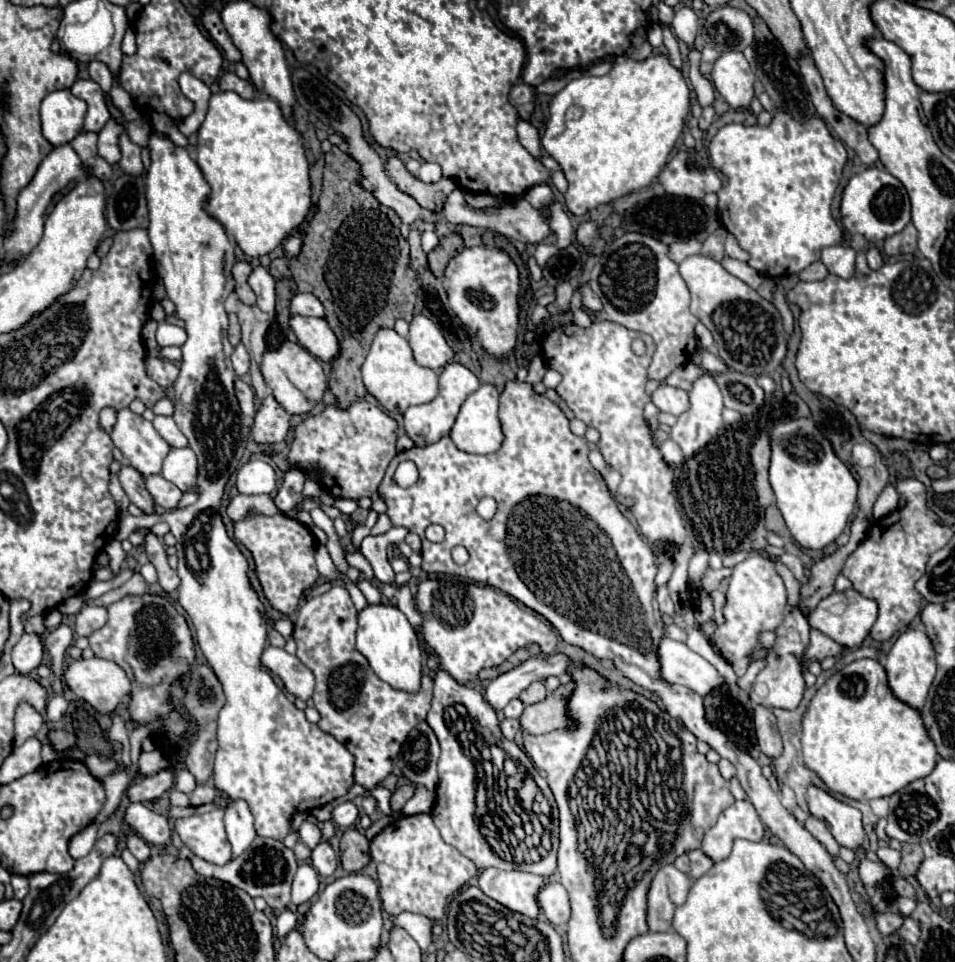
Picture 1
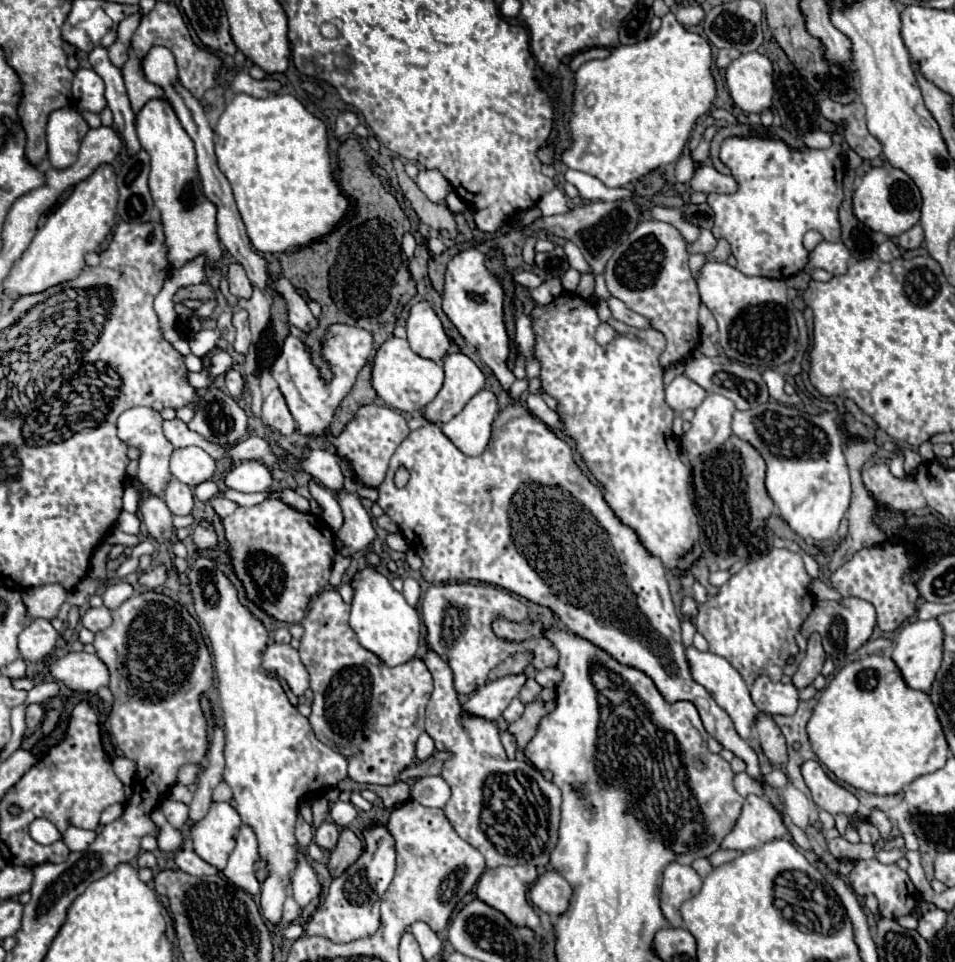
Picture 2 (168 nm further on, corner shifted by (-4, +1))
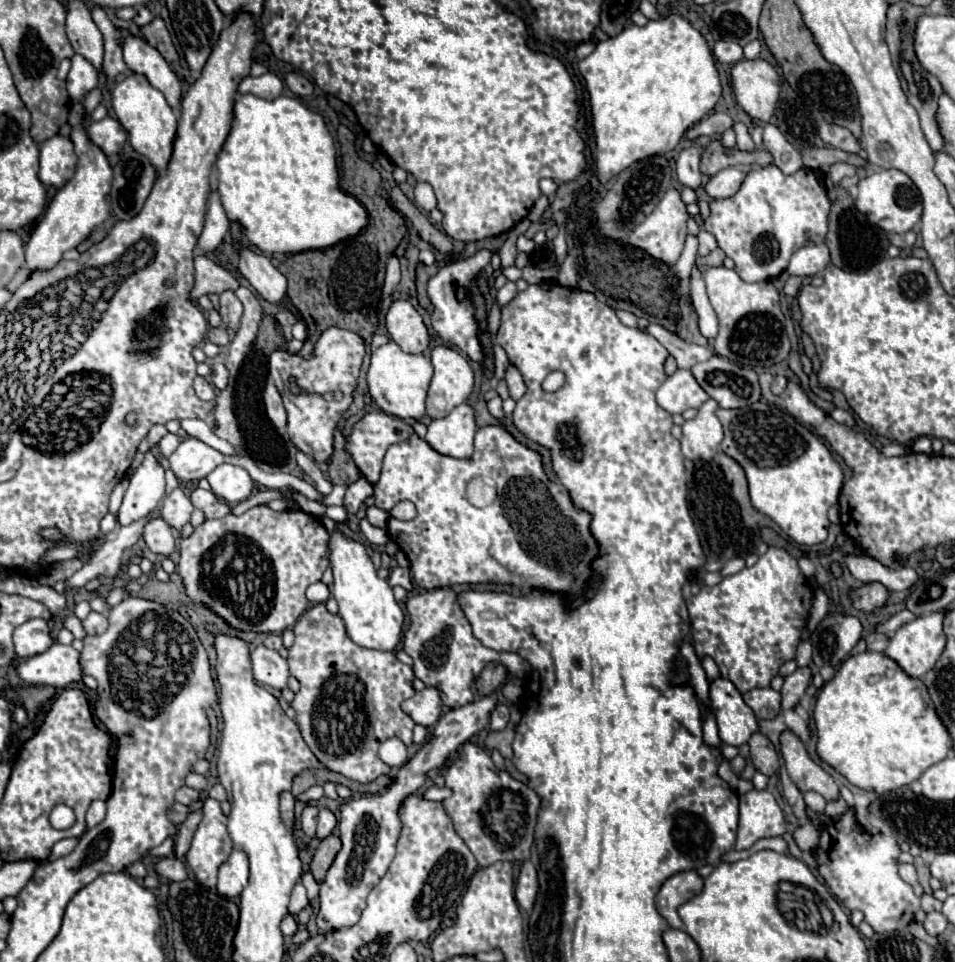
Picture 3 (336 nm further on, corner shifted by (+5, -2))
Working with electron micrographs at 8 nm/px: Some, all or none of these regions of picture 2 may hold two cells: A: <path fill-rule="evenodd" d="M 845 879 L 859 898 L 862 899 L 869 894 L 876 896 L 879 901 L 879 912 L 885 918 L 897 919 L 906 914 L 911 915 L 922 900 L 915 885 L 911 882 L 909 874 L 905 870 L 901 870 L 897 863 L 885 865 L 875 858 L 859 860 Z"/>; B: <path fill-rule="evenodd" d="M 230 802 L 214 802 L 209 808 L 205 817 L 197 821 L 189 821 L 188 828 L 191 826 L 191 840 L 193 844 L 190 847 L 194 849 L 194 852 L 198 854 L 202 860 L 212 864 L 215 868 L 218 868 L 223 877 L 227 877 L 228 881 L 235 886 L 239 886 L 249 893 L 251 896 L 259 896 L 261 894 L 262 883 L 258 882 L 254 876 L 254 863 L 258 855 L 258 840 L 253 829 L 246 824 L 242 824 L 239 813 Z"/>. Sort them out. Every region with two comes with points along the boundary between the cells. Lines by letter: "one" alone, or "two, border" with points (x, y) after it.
A: one
B: two, border (242, 824), (237, 830), (235, 845), (230, 851), (226, 865), (220, 871)

